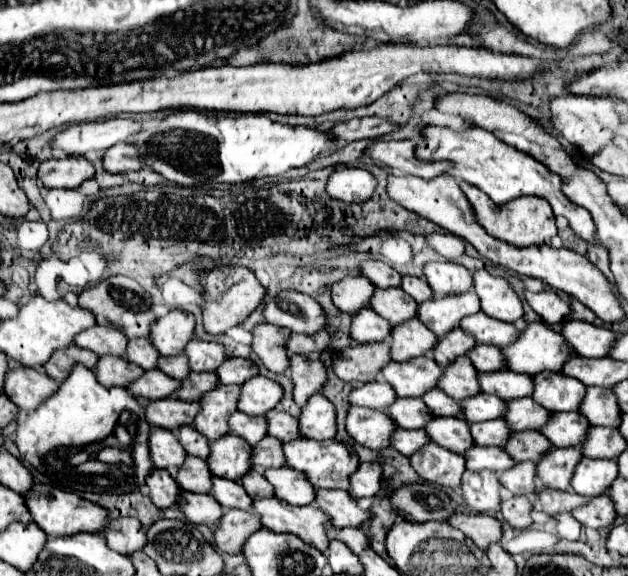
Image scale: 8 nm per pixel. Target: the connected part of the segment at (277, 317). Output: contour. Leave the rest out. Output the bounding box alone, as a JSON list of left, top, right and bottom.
[264,291,326,335]

